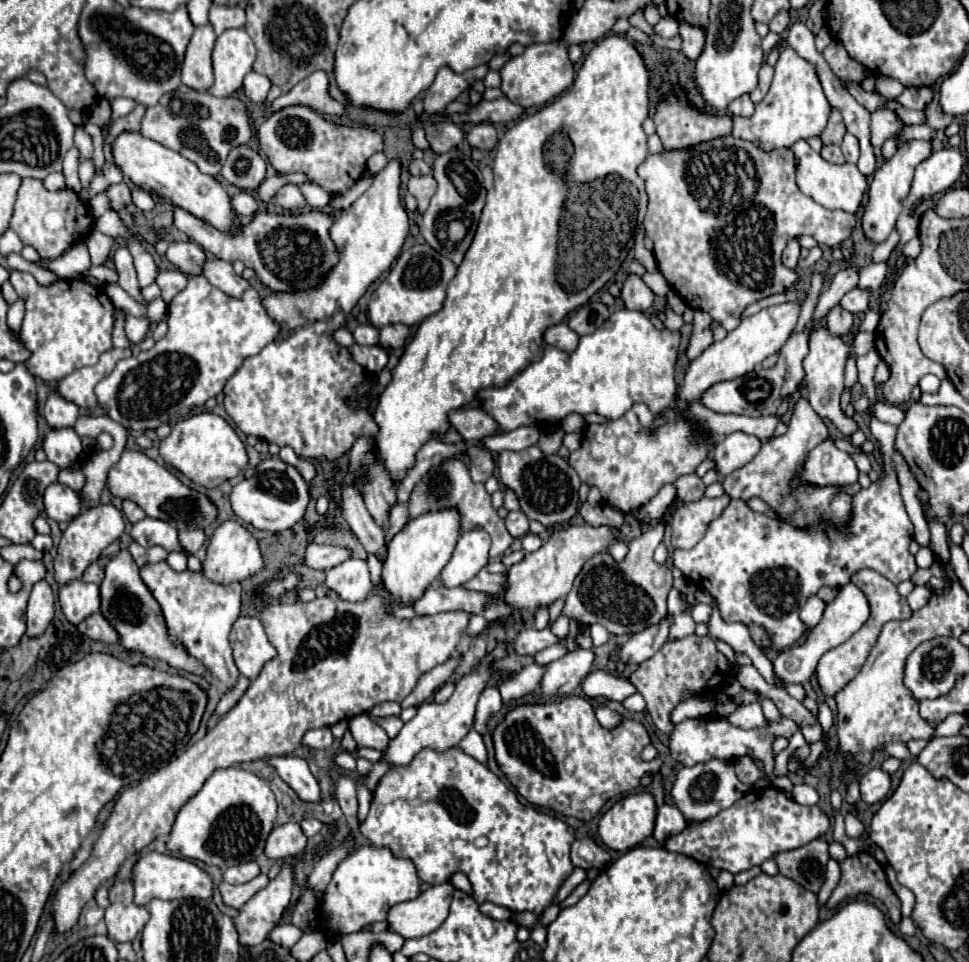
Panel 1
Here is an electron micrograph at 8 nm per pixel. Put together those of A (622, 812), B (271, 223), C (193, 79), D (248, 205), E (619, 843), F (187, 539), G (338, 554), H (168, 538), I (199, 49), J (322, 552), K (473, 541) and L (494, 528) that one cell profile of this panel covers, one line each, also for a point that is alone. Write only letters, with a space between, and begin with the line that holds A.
A E
B
C I
D
F
G J
H
K
L

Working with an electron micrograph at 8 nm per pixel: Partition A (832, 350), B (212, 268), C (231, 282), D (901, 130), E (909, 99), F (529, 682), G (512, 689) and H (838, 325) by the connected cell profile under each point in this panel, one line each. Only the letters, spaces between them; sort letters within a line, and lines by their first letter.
A
B C
D
E
F G
H

